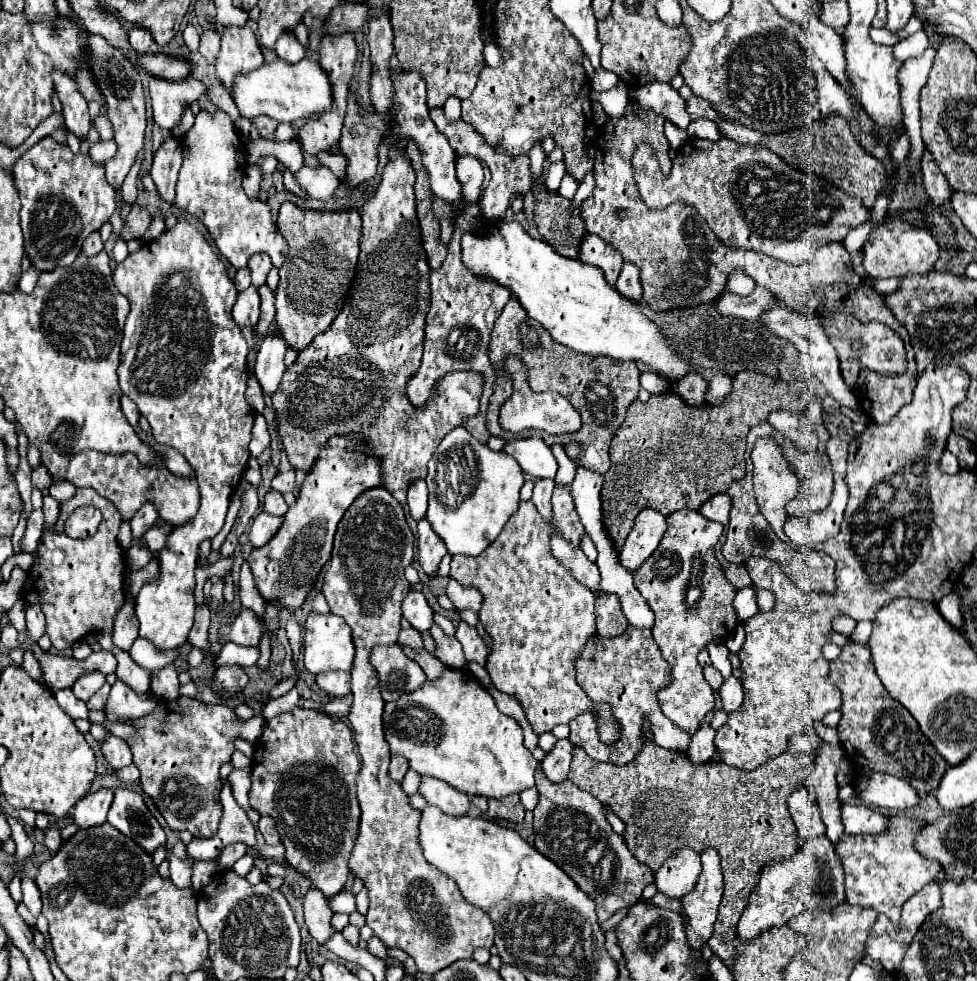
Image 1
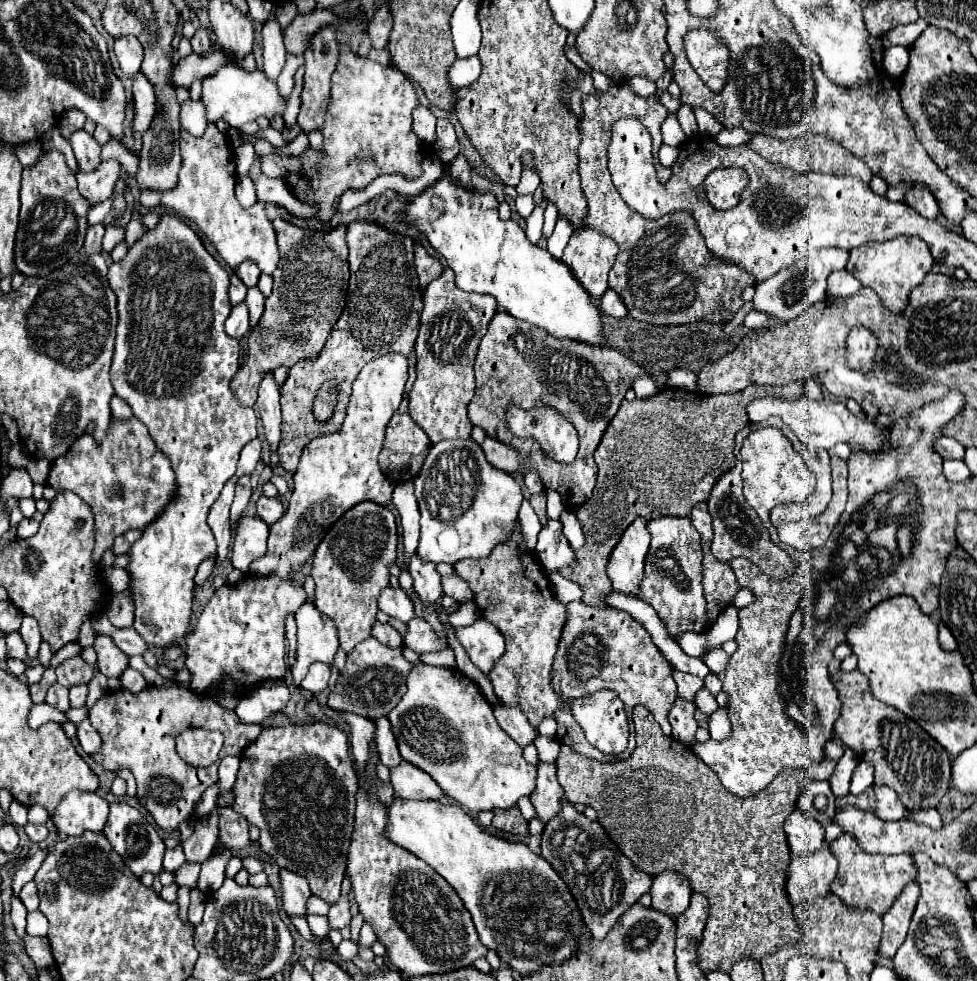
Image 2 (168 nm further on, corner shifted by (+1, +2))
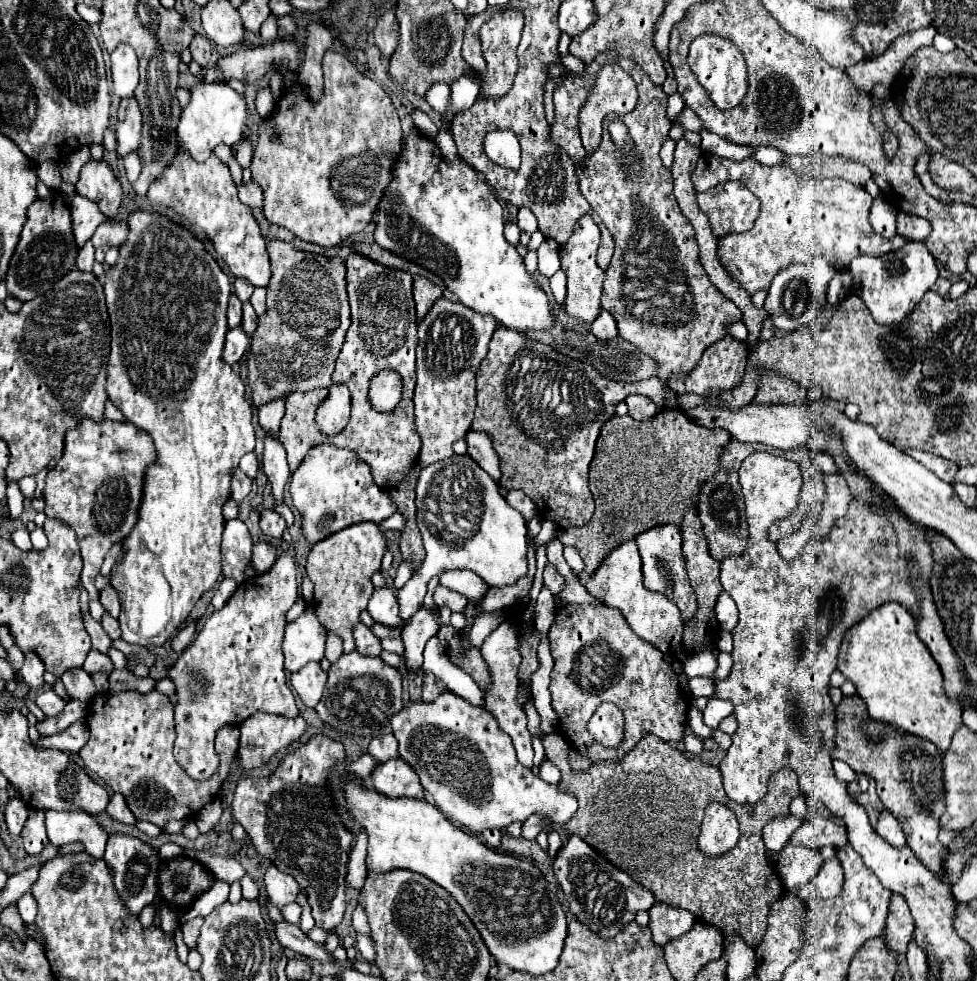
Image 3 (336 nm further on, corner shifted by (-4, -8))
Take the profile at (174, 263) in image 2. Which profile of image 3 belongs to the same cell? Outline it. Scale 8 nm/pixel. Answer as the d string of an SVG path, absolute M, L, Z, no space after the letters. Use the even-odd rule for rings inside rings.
M136 209L128 217L128 239L120 245L118 261L110 267L110 271L104 275L104 293L106 293L106 307L110 313L110 357L108 357L108 377L106 377L106 393L108 399L122 411L126 421L136 425L138 429L146 431L154 439L156 447L156 463L150 465L144 473L144 489L142 489L142 505L138 507L138 521L132 529L132 533L122 541L122 553L116 559L116 569L110 571L110 585L116 589L120 597L120 629L122 639L130 645L164 645L180 627L180 623L186 621L188 613L194 609L198 599L214 587L214 583L220 577L220 543L222 543L222 531L224 531L224 515L222 507L230 499L230 469L238 467L238 461L254 451L254 427L252 427L252 405L244 397L244 381L240 375L232 371L230 365L226 365L220 355L224 349L224 335L228 331L226 325L226 307L230 297L230 281L228 275L220 269L216 259L206 251L204 243L190 235L188 229L174 223L170 217L160 215L156 211L148 209Z

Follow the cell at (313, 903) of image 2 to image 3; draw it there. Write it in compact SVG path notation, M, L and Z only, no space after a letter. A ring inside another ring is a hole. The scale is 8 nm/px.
M296 903L284 905L284 907L280 909L280 913L282 913L284 921L294 923L294 925L298 925L298 923L300 923L300 911L302 911L302 907L300 907L300 905L296 905Z

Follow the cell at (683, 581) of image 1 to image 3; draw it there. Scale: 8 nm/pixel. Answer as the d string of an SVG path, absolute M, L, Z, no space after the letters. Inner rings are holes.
M658 525L646 533L636 535L636 543L638 543L640 557L642 557L642 577L644 577L646 589L658 591L658 593L664 593L666 597L670 597L670 601L674 601L674 605L678 605L682 619L690 621L696 611L696 595L694 595L694 589L690 587L684 559L682 559L680 529L676 525Z

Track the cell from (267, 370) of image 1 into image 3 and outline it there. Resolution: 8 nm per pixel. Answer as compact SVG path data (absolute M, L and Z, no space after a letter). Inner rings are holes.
M268 435L264 439L264 459L262 459L262 469L272 485L272 497L274 497L274 505L284 503L282 491L286 481L290 479L290 471L288 471L288 463L286 463L286 451L284 445Z

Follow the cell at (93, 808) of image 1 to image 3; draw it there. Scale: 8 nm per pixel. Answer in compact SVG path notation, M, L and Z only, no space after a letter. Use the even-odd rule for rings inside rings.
M46 811L46 831L52 845L80 841L86 853L102 859L108 835L96 825L96 819L84 811Z

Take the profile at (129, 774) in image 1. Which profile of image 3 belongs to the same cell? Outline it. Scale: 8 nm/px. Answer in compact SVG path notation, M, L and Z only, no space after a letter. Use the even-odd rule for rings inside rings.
M114 793L108 807L106 807L106 813L114 819L114 821L120 821L120 823L126 823L126 825L136 825L136 819L134 815L130 813L124 797L120 793Z

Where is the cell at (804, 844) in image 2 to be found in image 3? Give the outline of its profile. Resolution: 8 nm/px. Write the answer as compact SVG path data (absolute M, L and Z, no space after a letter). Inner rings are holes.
M784 845L778 855L776 871L786 891L804 885L810 881L822 865L822 857L816 849L808 849L802 845Z

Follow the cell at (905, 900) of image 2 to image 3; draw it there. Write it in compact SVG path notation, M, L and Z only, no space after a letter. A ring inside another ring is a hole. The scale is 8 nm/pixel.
M902 895L890 897L888 907L888 919L886 919L886 945L890 945L892 951L904 953L908 947L908 941L914 933L914 919L910 915L908 903Z

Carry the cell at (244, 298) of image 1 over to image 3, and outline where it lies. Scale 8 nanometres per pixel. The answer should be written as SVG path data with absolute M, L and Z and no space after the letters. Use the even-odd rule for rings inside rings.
M230 329L226 333L226 345L224 345L224 351L222 351L222 359L228 363L228 365L234 365L240 361L240 357L244 355L244 351L250 347L250 337L240 329Z

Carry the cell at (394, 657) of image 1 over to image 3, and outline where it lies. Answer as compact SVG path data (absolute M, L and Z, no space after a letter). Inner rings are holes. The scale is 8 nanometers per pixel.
M342 653L328 669L326 689L316 705L316 713L324 723L350 735L376 737L390 729L390 719L402 711L402 677L394 667L388 667L380 657Z

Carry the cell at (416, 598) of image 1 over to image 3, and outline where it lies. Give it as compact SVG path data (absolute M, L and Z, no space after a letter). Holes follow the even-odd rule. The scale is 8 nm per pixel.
M388 587L374 589L366 611L372 615L376 623L382 623L386 627L402 627L402 619L398 617L396 595Z

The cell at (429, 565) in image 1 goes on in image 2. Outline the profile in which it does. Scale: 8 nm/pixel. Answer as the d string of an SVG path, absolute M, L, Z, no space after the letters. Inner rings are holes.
M417 553L409 561L409 573L413 577L415 591L423 603L435 603L441 595L441 575L437 563L425 563Z

